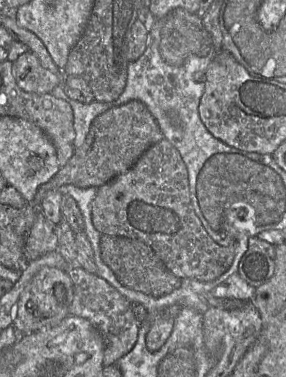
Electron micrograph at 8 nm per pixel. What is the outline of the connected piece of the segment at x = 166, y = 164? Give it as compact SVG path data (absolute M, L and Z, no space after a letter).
M165 138L150 146L128 171L98 188L92 203L92 220L102 235L128 237L149 246L166 268L180 279L213 281L229 269L235 257L234 246L218 245L195 213L187 167L179 151Z

